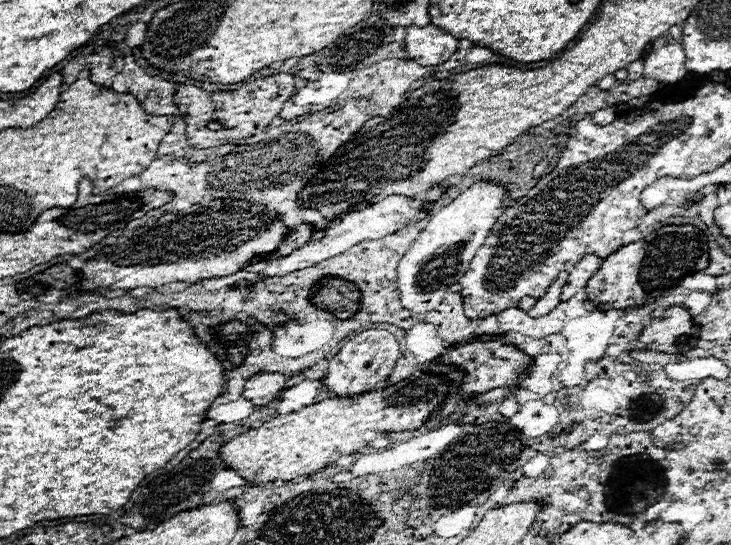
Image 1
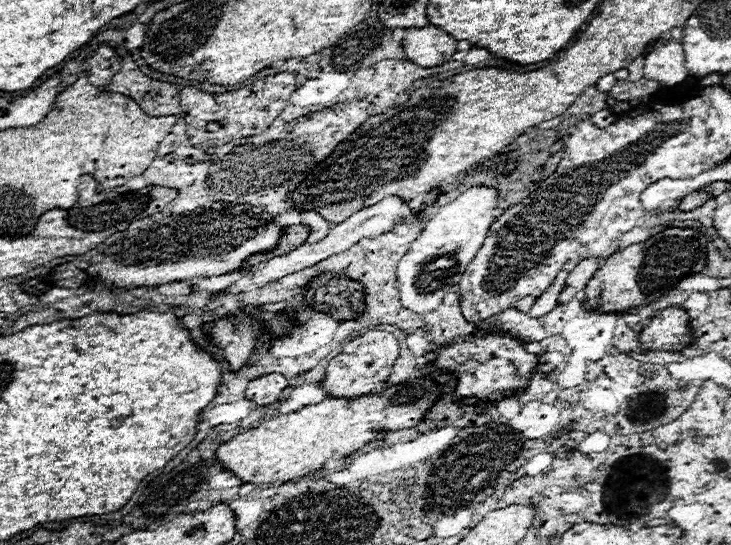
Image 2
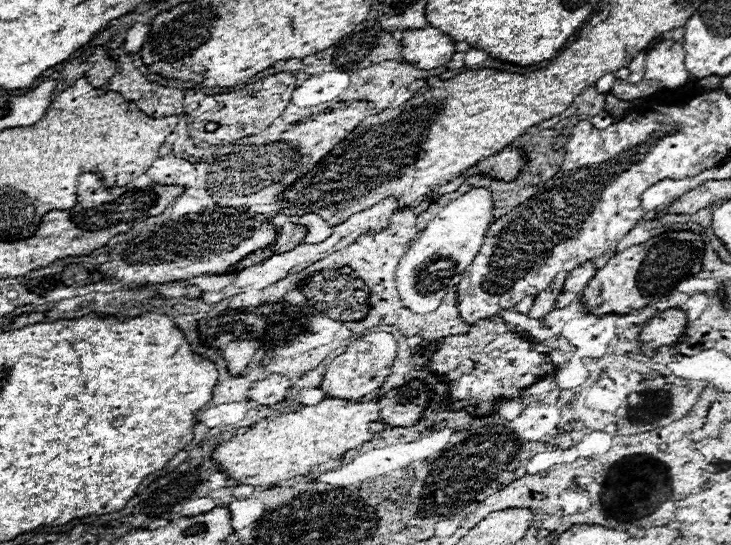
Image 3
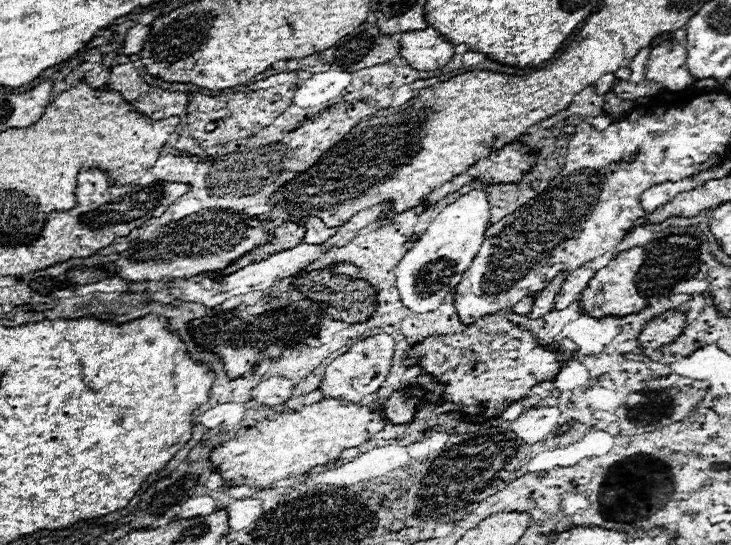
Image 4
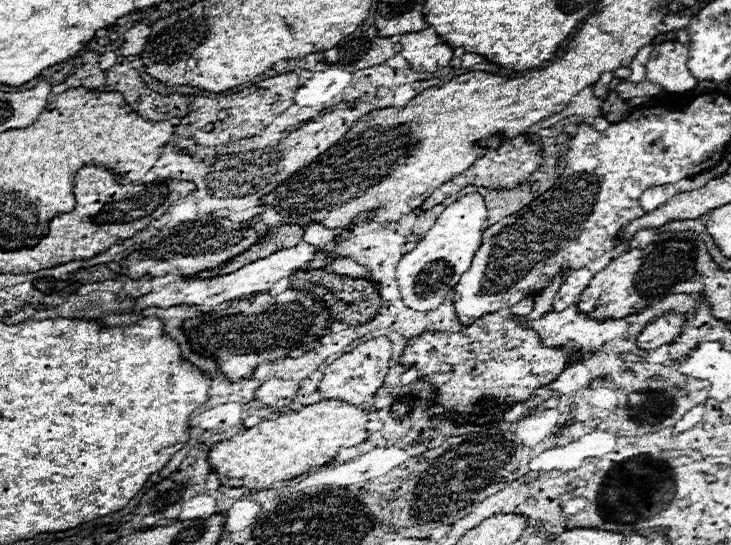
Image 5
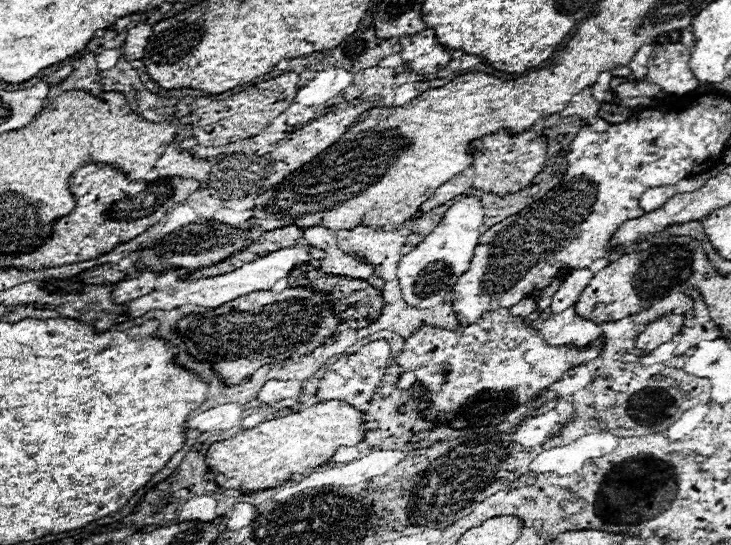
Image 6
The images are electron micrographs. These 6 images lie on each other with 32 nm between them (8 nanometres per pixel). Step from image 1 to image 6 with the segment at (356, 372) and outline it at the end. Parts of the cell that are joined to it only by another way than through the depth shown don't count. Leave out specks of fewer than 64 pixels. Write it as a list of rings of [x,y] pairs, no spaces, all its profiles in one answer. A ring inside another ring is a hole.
[[[376,340],[376,342],[370,342],[366,344],[364,348],[360,348],[356,354],[352,356],[342,356],[338,362],[334,362],[324,378],[320,380],[318,384],[318,392],[316,396],[320,400],[340,400],[340,402],[346,402],[358,410],[362,410],[372,394],[378,390],[378,384],[386,372],[386,364],[388,364],[388,358],[390,358],[390,346],[386,340]]]

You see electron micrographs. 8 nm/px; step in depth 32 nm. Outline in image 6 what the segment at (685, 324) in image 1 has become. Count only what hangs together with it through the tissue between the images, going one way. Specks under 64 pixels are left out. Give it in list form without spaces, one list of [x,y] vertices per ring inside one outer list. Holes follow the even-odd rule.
[[[668,314],[658,318],[656,322],[650,322],[646,330],[636,338],[636,348],[640,348],[642,352],[652,352],[660,344],[672,340],[682,330],[682,324],[684,324],[682,314]]]

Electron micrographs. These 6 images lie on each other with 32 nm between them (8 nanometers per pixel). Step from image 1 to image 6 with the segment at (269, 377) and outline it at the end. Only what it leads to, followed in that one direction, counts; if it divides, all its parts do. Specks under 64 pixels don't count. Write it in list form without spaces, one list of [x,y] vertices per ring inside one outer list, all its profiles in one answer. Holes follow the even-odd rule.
[[[268,380],[258,392],[258,400],[276,410],[290,408],[300,402],[302,388],[304,386],[298,380]]]

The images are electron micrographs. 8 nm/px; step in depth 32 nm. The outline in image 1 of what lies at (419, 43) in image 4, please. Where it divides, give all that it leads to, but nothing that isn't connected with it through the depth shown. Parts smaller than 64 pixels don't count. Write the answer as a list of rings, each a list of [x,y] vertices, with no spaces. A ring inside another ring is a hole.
[[[428,24],[424,28],[408,26],[404,50],[408,58],[416,60],[422,66],[438,66],[458,50],[458,40],[434,24]]]

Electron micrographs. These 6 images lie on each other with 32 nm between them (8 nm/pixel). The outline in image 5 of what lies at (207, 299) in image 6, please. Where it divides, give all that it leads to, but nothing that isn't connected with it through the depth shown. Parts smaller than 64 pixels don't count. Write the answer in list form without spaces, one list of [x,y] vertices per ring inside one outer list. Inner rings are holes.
[[[300,242],[294,248],[284,248],[280,252],[274,252],[272,256],[254,260],[254,262],[250,262],[250,264],[242,266],[240,270],[230,272],[226,276],[216,276],[216,278],[206,278],[206,280],[176,280],[174,284],[168,284],[166,288],[158,290],[158,292],[150,292],[150,294],[138,298],[136,304],[132,306],[132,310],[140,312],[140,310],[146,310],[146,308],[152,308],[152,306],[172,308],[172,306],[180,306],[180,304],[196,304],[196,306],[214,308],[214,306],[220,306],[222,302],[238,298],[238,296],[246,296],[246,294],[252,294],[252,292],[266,292],[280,278],[290,276],[298,268],[306,268],[308,262],[314,260],[314,252],[316,250],[318,248],[314,248],[314,246],[306,244],[306,242]]]

